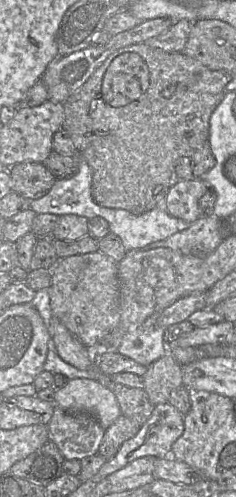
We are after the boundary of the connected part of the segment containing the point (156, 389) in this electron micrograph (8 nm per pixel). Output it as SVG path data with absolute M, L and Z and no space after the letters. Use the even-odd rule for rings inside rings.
M167 353L147 367L143 382L148 399L154 406L166 403L170 392L183 385L182 366Z

